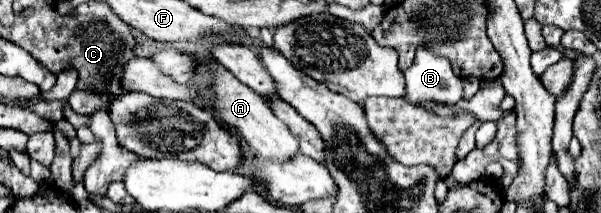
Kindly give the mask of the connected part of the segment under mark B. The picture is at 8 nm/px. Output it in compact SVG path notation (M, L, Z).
M422 46L404 76L408 102L434 100L438 104L456 104L464 96L462 78L454 74L450 60Z

